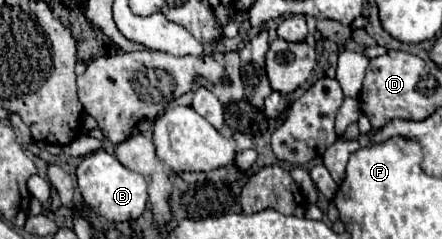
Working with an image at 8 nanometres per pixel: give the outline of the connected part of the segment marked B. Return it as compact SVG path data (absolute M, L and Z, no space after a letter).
M99 149L91 155L85 155L77 167L77 185L83 195L83 201L103 215L107 221L131 221L143 215L147 207L147 183L139 173L123 167L115 155Z

